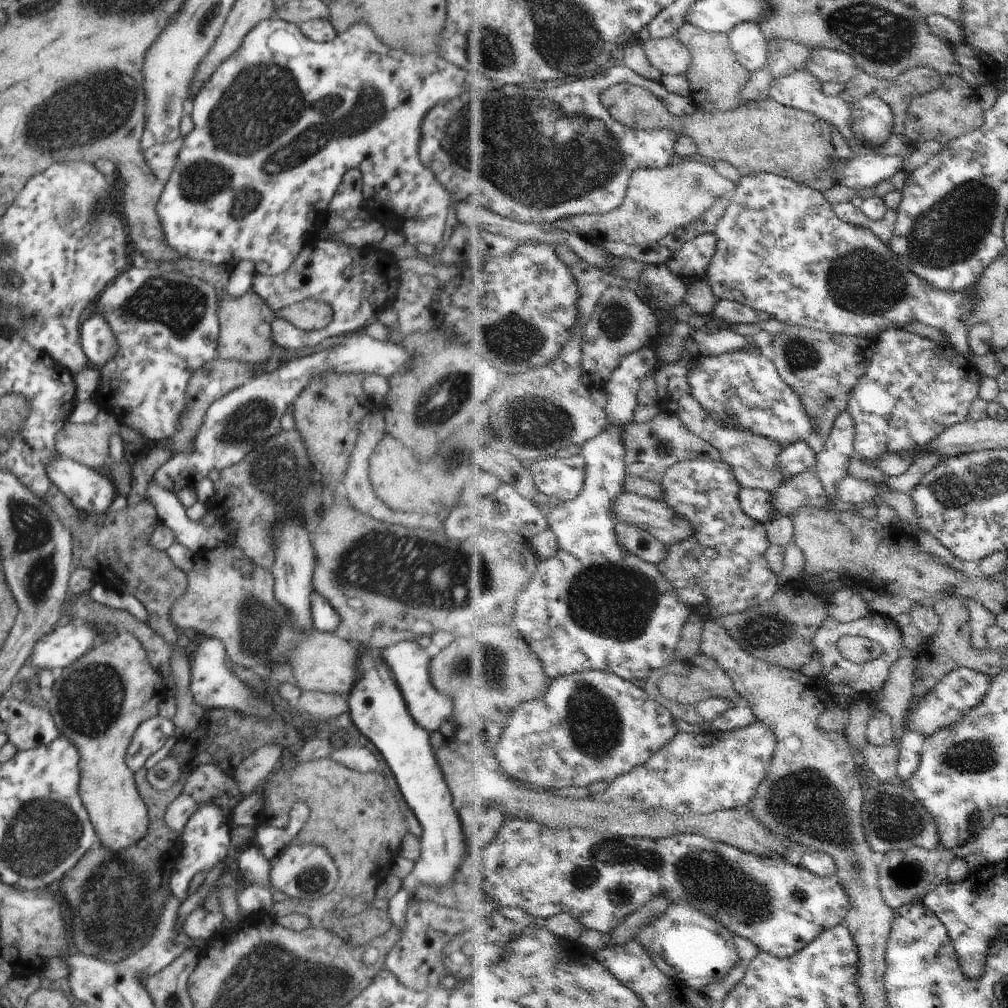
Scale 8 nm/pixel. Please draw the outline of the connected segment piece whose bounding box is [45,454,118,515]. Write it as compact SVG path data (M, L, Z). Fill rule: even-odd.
M60 454L45 468L47 477L67 496L78 511L88 515L105 513L118 496L105 472L84 466Z

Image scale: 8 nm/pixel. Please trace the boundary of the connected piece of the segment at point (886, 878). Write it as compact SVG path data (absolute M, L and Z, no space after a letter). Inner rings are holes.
M914 846L905 851L891 851L879 857L879 871L881 874L881 887L887 903L895 911L900 907L914 903L914 900L922 900L934 887L940 886L949 878L949 864L955 859L955 854L948 849L927 849Z

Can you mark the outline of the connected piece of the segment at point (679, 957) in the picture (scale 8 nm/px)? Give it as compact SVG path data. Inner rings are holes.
M688 902L672 905L656 924L647 925L636 939L642 941L650 952L665 956L685 984L704 991L706 986L717 983L740 964L734 936L731 930Z

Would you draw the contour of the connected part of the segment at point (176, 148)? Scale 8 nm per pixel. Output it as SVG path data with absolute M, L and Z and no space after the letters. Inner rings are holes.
M183 137L167 143L156 143L152 147L143 151L143 157L151 168L153 175L166 182L174 170L183 143Z

